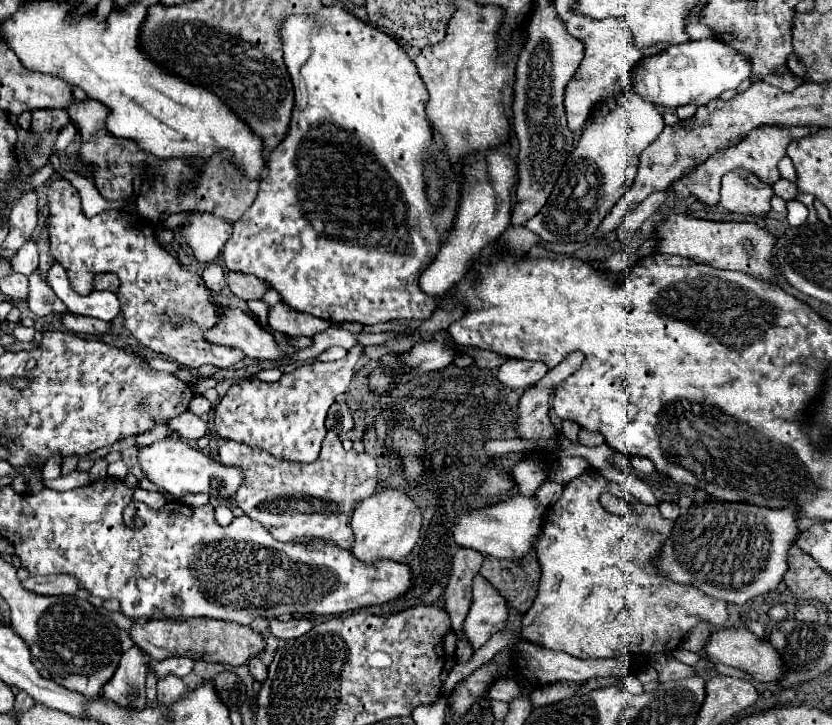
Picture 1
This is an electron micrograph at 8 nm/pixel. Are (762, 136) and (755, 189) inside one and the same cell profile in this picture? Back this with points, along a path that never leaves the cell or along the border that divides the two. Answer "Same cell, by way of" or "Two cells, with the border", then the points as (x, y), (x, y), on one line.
Two cells, with the border (730, 171), (738, 168), (746, 169), (753, 172), (754, 176), (759, 176), (763, 183), (772, 184)

